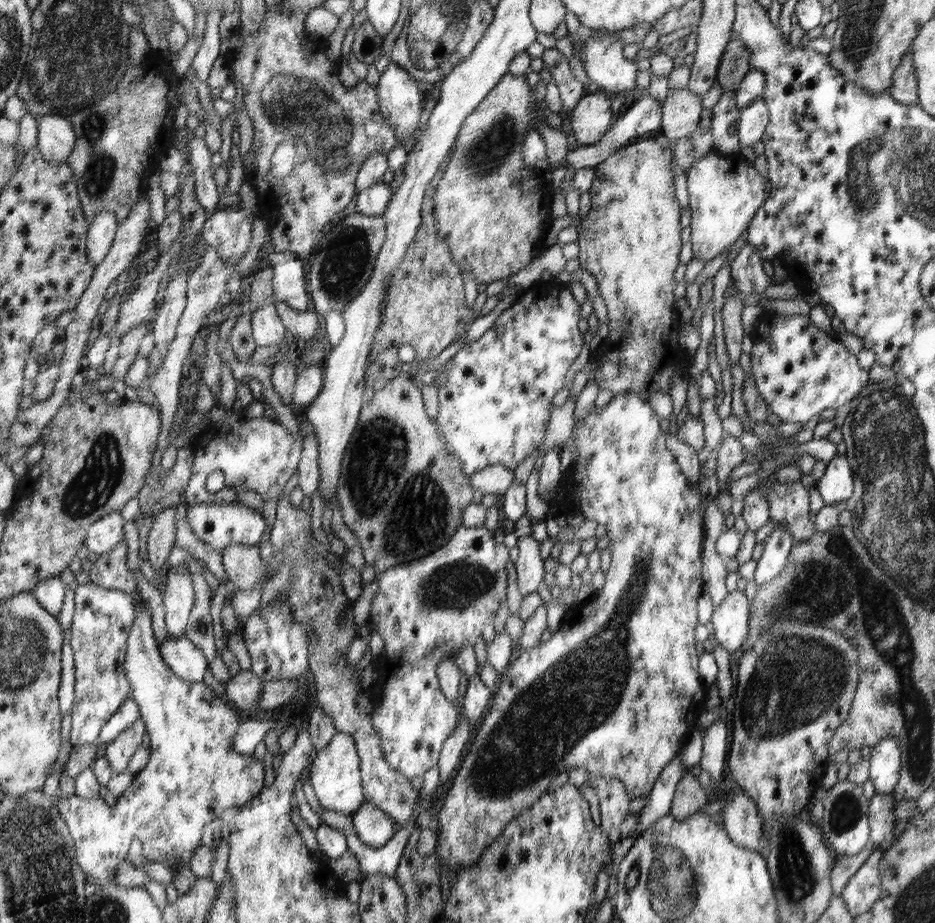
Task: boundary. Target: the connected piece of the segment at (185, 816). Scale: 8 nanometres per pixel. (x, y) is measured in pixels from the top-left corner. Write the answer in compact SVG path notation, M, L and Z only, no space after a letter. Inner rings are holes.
M120 541L112 551L98 555L96 561L90 566L90 580L107 589L119 589L120 592L131 593L139 602L139 616L127 640L127 656L123 669L131 683L134 700L138 704L140 717L144 720L145 730L150 737L148 747L150 756L146 766L135 773L132 784L118 797L114 806L108 806L99 796L84 799L74 793L61 794L57 808L76 841L78 864L94 885L104 885L115 879L118 866L127 859L128 849L134 838L142 842L143 856L154 864L164 863L173 871L180 863L189 865L192 851L202 845L200 844L202 828L212 818L216 818L222 810L234 808L234 806L241 807L248 803L252 794L256 796L262 790L262 782L264 782L264 765L257 761L253 754L248 755L248 760L244 760L244 756L232 750L232 738L236 738L240 724L238 714L228 707L226 700L220 698L203 680L198 682L184 680L183 677L176 675L163 659L161 650L158 650L158 642L154 638L152 616L146 609L147 604L138 586L134 584L136 582L134 572L126 564L126 550L128 550L126 542Z

